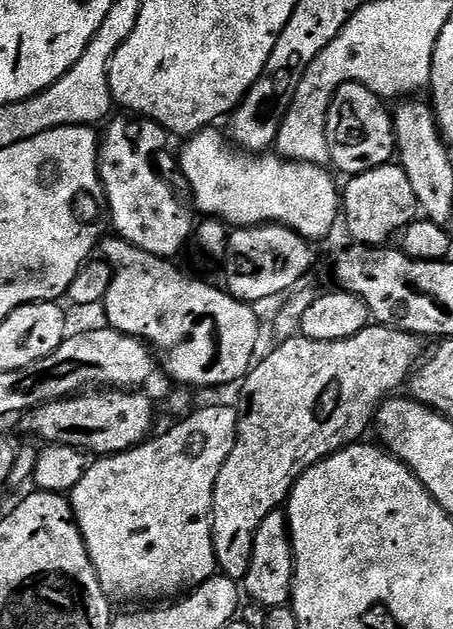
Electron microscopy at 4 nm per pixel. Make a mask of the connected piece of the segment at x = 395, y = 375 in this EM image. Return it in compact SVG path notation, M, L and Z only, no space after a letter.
M371 325L365 327L360 333L340 341L316 341L305 337L283 339L277 344L278 348L275 351L268 352L263 359L261 356L251 366L246 373L245 379L241 380L240 383L240 388L242 387L242 403L239 402L237 404L238 436L236 437L236 445L232 449L228 461L224 461L224 465L220 469L220 477L216 477L216 485L214 486L214 552L218 562L218 571L221 574L228 576L230 579L245 580L248 573L248 565L252 565L252 545L256 537L256 529L260 529L260 521L264 521L264 517L268 517L268 513L279 510L289 500L290 490L294 488L294 482L307 469L314 467L320 461L324 461L329 455L334 455L337 451L343 451L345 447L351 447L352 444L359 442L365 436L362 434L369 427L371 430L378 414L378 408L386 402L388 397L393 396L397 392L394 390L401 383L403 386L409 380L412 372L419 366L420 360L424 355L422 343L423 340L419 336L411 335L409 331L398 331L394 327Z

